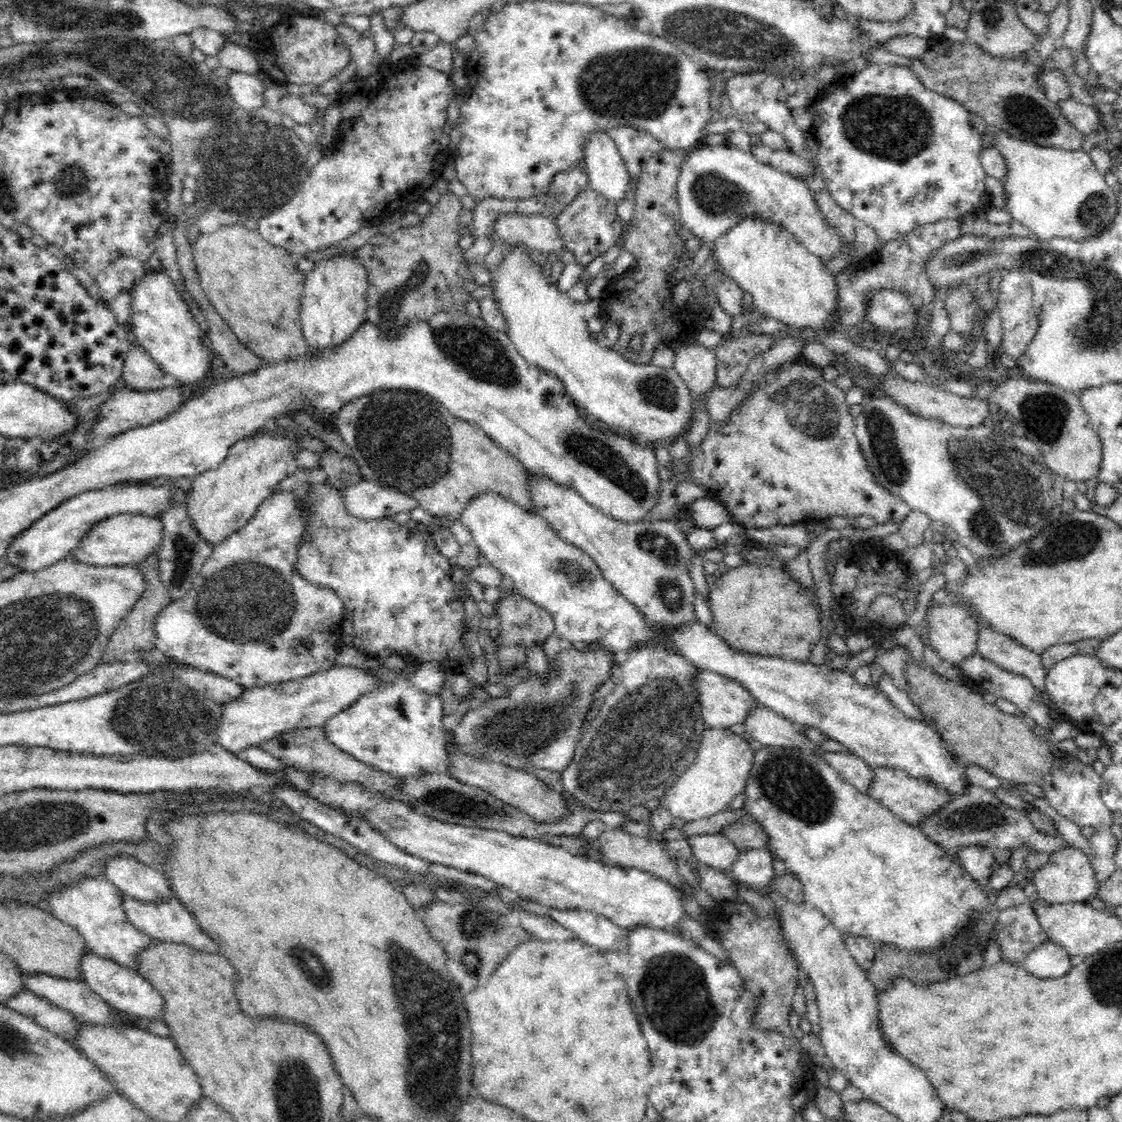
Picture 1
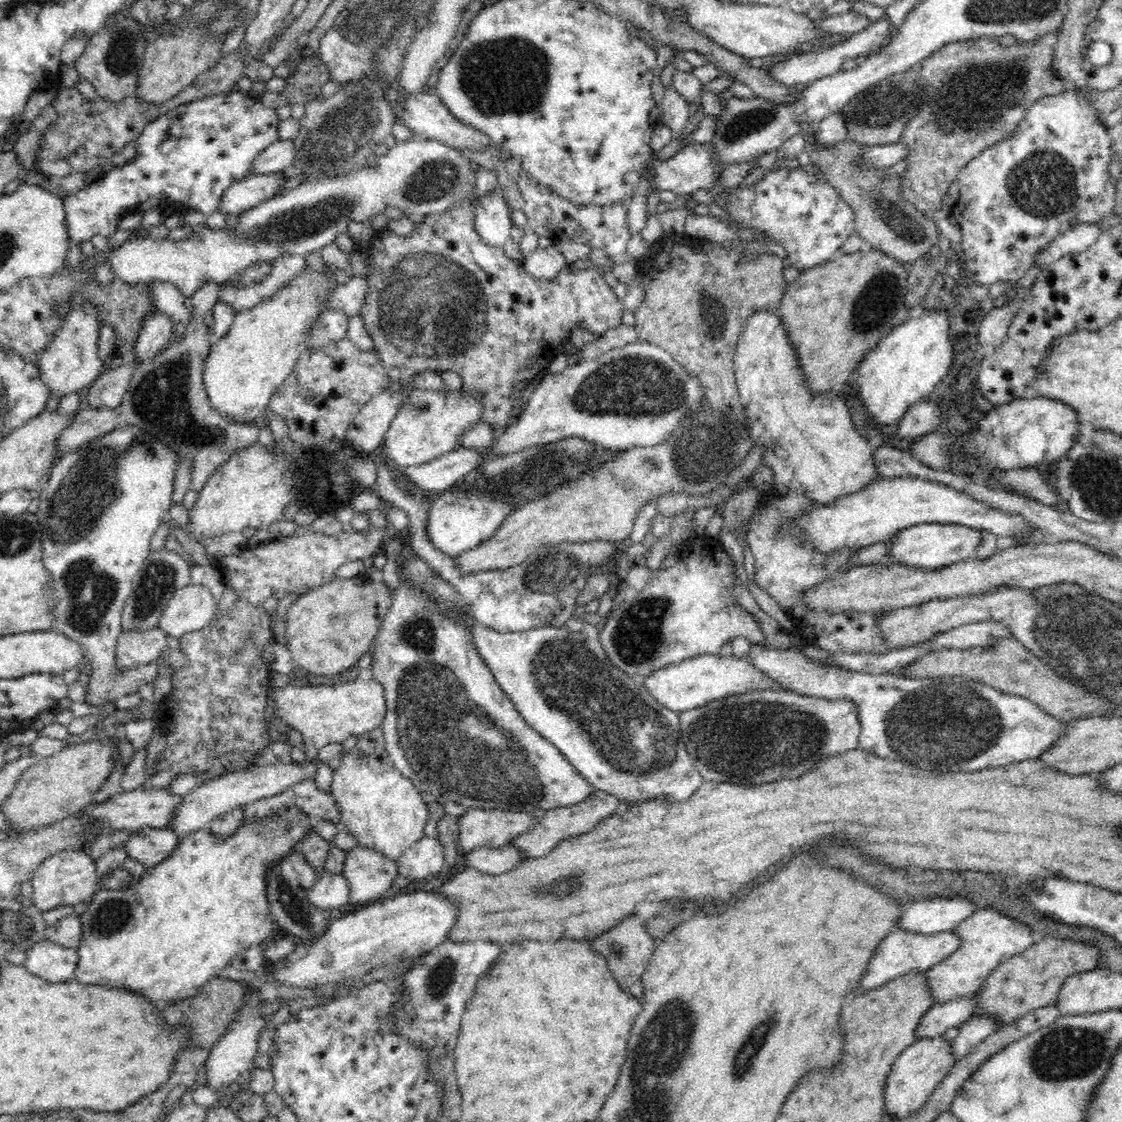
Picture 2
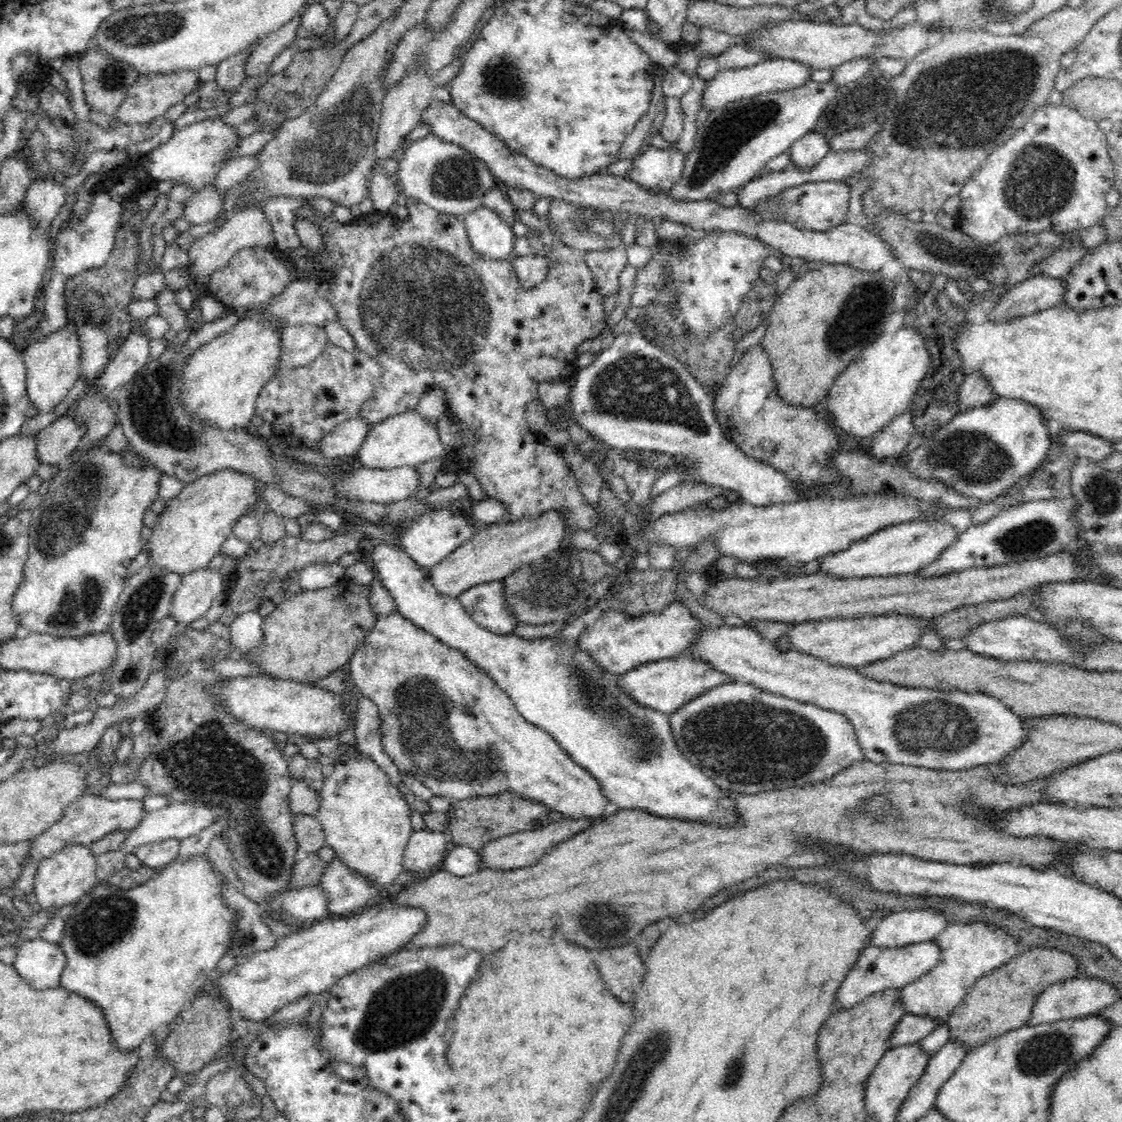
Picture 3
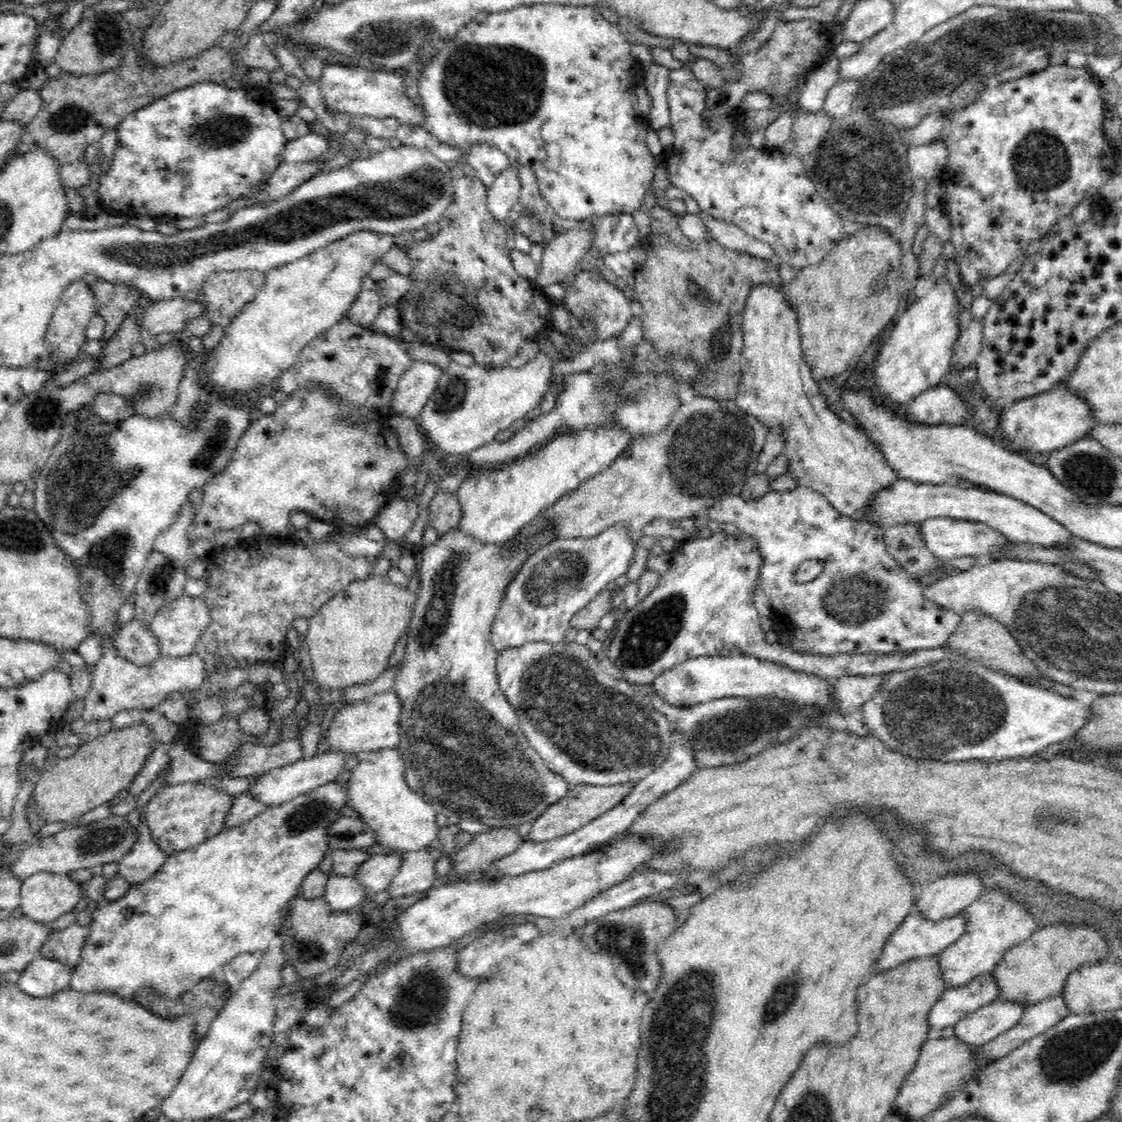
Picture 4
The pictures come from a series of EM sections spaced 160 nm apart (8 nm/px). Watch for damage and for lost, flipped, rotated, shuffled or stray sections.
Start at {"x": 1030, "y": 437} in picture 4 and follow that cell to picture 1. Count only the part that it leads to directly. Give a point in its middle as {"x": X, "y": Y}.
{"x": 14, "y": 409}

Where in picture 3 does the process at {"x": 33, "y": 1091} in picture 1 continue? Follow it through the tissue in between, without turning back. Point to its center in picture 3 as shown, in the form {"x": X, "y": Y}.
{"x": 1004, "y": 1086}

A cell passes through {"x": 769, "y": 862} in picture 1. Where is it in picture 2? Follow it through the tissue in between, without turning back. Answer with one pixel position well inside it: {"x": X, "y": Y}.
{"x": 332, "y": 891}

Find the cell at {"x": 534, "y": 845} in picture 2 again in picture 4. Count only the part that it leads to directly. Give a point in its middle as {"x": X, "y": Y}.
{"x": 584, "y": 804}

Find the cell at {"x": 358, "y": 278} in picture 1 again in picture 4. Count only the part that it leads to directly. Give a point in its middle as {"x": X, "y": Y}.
{"x": 776, "y": 385}

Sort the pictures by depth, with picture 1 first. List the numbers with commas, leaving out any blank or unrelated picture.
1, 4, 2, 3

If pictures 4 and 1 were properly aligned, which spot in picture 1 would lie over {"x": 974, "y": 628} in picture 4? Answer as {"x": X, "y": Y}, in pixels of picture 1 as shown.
{"x": 138, "y": 638}

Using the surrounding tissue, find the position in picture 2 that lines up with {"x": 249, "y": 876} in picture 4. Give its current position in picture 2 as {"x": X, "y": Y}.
{"x": 258, "y": 861}

